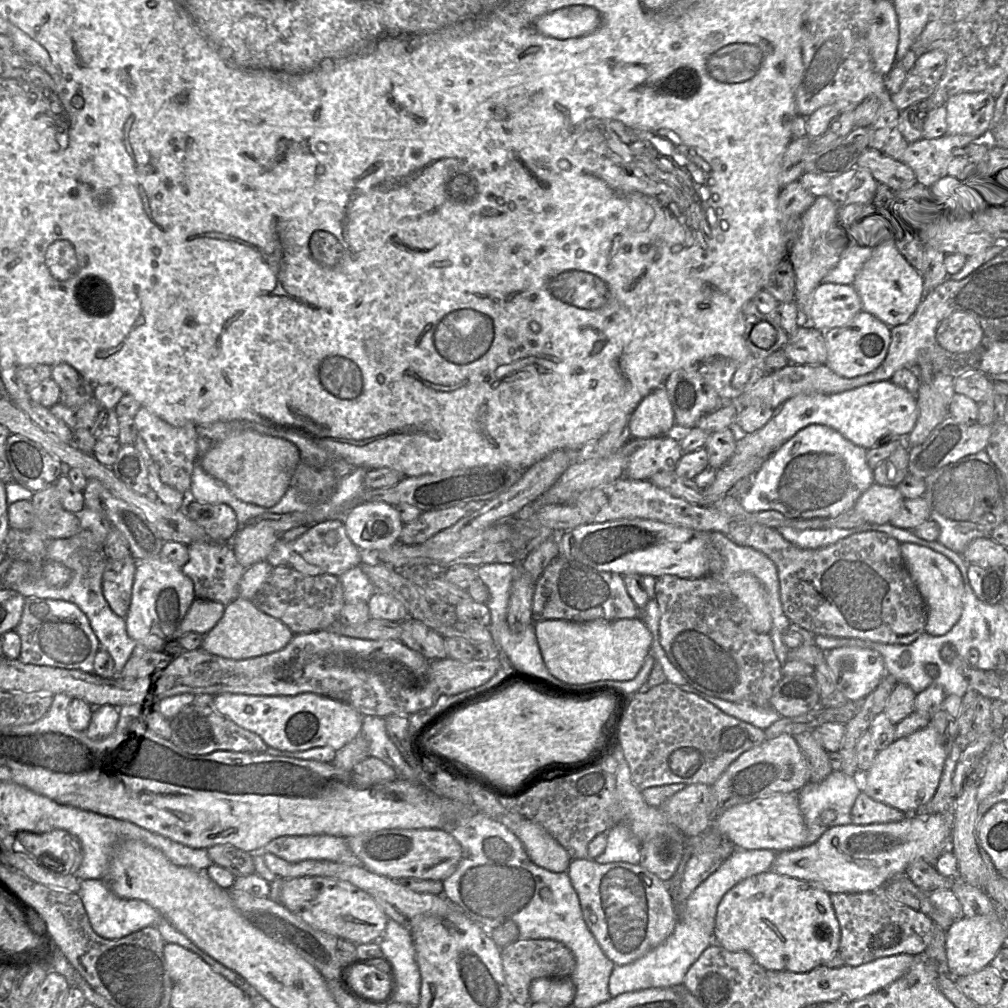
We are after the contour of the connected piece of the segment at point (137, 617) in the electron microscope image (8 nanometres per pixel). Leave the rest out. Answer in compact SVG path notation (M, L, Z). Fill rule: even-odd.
M159 556L136 562L130 604L124 617L128 636L137 644L144 646L148 651L162 651L165 644L171 640L173 633L194 599L193 582L182 573L181 568L162 560Z

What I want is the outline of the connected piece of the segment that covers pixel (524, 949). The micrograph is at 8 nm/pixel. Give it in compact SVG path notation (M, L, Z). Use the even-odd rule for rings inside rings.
M518 939L501 949L503 972L508 990L513 999L529 1005L529 987L538 978L571 977L576 960L572 951L559 941L551 939Z

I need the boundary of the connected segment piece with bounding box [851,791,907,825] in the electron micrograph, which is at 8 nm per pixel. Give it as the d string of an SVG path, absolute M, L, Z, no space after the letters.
M861 791L851 809L851 824L869 825L898 822L903 820L906 816L906 813L876 801Z

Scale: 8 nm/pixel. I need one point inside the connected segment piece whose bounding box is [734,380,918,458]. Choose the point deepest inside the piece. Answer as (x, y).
(870, 416)

